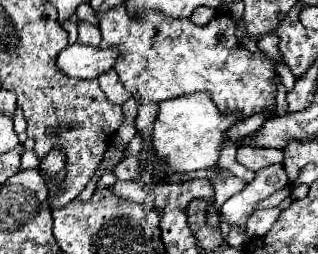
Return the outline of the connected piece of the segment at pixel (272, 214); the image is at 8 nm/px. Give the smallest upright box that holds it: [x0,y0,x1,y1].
[248,207,280,237]

